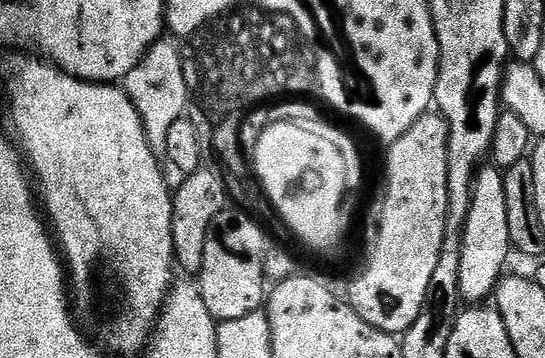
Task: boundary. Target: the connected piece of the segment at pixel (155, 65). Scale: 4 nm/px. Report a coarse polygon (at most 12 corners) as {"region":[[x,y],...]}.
{"region":[[156,41],[123,88],[149,146],[167,147],[191,105],[183,56]]}

